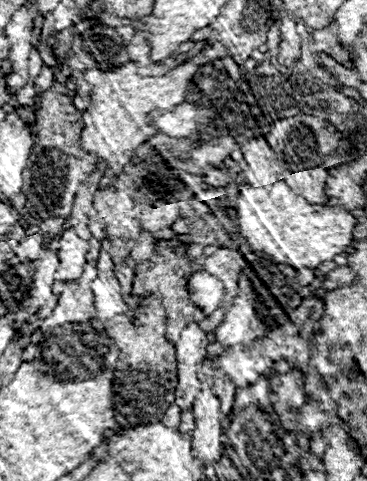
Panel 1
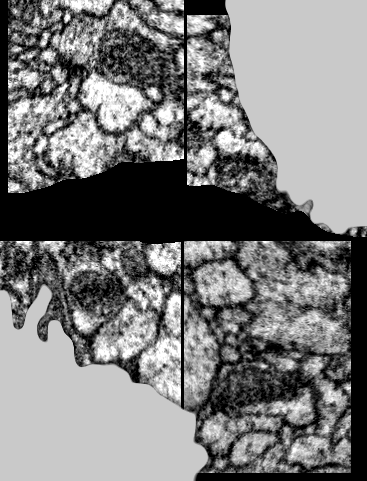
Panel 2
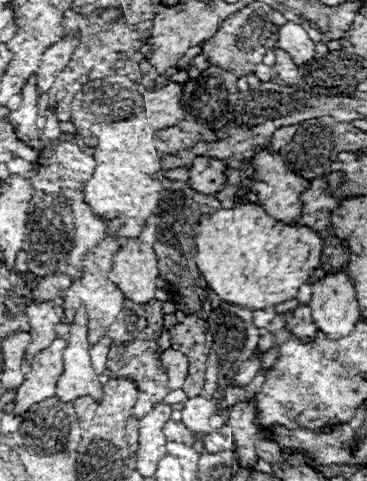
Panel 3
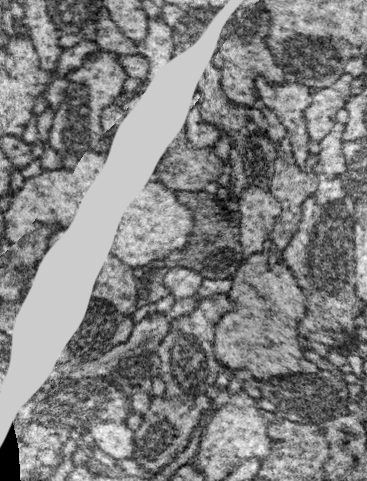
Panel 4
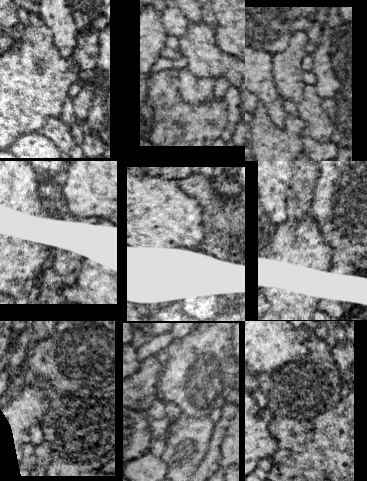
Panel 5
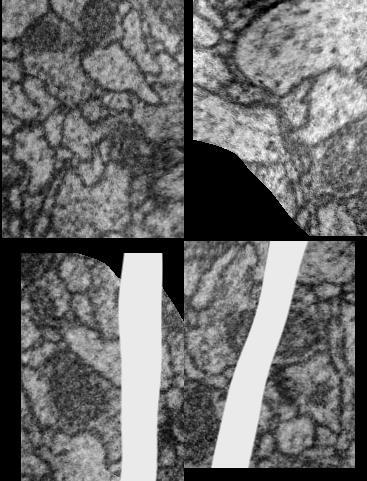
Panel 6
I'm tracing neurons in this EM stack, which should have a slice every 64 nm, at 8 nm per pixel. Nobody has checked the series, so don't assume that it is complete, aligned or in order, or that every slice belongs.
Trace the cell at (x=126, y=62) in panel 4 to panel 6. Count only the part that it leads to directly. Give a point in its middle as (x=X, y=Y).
(x=53, y=124)

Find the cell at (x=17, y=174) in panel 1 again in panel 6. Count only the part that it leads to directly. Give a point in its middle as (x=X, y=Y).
(x=112, y=359)

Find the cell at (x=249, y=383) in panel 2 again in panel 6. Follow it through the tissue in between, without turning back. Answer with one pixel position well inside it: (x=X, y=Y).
(x=29, y=146)

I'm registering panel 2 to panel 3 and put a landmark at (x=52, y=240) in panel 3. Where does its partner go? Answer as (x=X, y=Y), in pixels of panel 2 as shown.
(x=139, y=56)

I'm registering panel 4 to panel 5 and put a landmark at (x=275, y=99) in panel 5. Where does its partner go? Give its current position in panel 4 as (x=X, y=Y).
(x=302, y=130)

